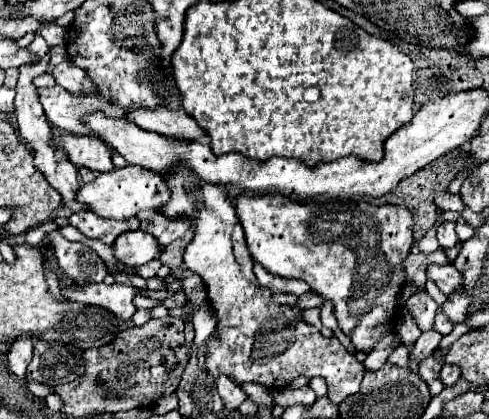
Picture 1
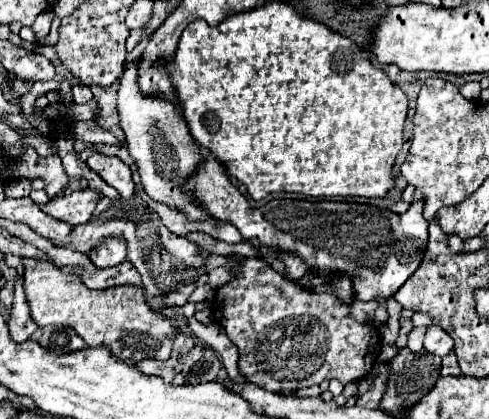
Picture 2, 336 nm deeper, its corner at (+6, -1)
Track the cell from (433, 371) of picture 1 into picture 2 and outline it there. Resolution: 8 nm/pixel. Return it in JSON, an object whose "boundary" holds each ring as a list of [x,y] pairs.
{"boundary":[[[450,352],[444,356],[444,362],[442,362],[442,376],[460,376],[460,366],[458,366],[458,360],[456,360],[456,354]]]}

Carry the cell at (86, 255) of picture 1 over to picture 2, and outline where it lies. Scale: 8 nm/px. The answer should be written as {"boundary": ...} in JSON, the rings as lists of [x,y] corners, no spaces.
{"boundary":[[[132,196],[132,198],[102,198],[90,218],[90,222],[86,226],[78,226],[74,228],[74,240],[78,242],[78,250],[86,252],[90,250],[96,242],[108,238],[108,236],[120,236],[128,242],[128,256],[126,260],[140,272],[142,276],[142,282],[144,282],[144,292],[148,298],[160,298],[160,296],[166,296],[170,294],[174,288],[182,286],[182,284],[190,284],[194,282],[200,272],[196,272],[198,268],[202,268],[206,264],[206,256],[200,254],[200,248],[190,242],[188,238],[182,238],[182,236],[176,236],[174,232],[170,232],[158,218],[158,214],[140,198],[140,196]]]}

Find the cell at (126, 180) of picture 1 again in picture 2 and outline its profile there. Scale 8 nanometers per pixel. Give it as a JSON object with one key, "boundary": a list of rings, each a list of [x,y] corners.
{"boundary":[[[86,188],[86,190],[76,190],[70,196],[54,196],[50,198],[46,204],[42,204],[42,212],[46,212],[48,216],[66,222],[70,226],[78,226],[78,224],[86,224],[96,208],[100,194]]]}

